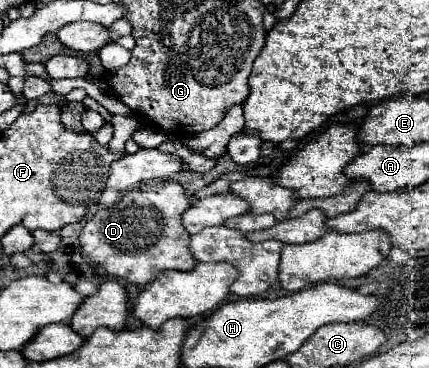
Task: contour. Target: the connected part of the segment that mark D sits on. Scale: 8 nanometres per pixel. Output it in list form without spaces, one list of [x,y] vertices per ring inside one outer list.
[[[160,182],[154,188],[130,190],[112,208],[96,212],[80,232],[84,260],[100,274],[114,276],[136,286],[146,286],[162,270],[190,270],[194,258],[188,250],[190,236],[182,226],[182,212],[190,208],[190,196],[176,182]]]

